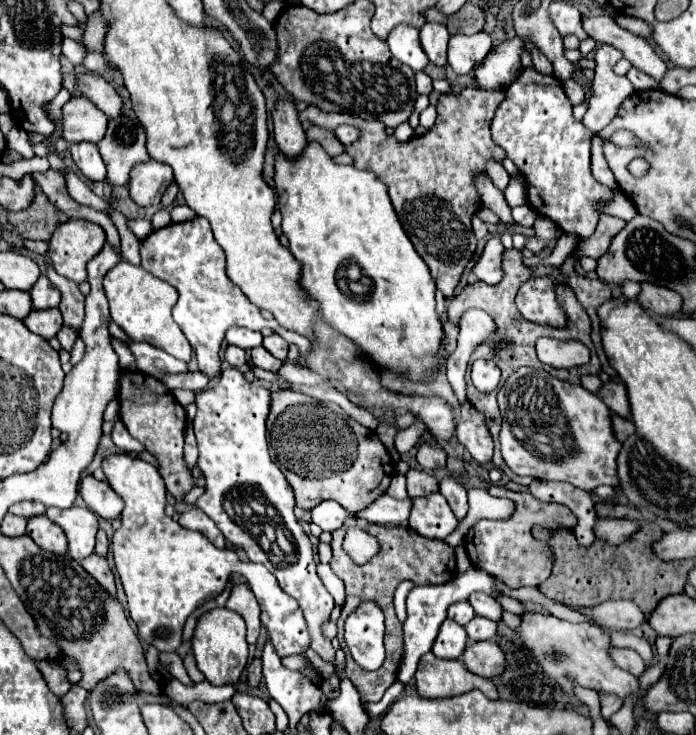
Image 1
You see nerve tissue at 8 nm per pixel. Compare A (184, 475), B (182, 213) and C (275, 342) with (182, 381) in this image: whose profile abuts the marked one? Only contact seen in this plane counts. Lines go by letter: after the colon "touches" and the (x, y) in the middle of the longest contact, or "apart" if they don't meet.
A: touches (164, 385)
B: apart
C: apart

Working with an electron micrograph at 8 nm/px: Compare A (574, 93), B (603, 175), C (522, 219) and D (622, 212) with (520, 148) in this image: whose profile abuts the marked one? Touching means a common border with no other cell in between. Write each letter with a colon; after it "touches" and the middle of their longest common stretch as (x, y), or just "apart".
A: touches (567, 96)
B: touches (591, 170)
C: touches (532, 207)
D: touches (606, 203)

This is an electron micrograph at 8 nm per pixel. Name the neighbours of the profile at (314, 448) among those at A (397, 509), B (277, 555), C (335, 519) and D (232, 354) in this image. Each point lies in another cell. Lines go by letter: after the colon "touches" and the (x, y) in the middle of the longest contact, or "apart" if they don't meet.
A: touches (371, 502)
B: touches (271, 456)
C: touches (337, 503)
D: apart

